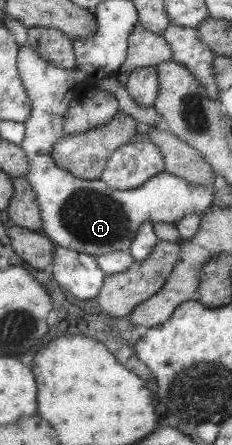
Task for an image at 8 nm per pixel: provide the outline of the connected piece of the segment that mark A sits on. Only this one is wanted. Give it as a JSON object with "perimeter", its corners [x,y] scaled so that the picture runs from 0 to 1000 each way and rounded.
{"perimeter":[[[116,101],[78,108],[69,153],[134,234],[82,326],[125,371],[108,396],[168,461],[172,521],[233,551],[405,578],[483,564],[547,564],[608,503],[703,499],[746,510],[806,479],[875,483],[914,461],[927,413],[815,413],[806,404],[707,384],[616,407],[582,425],[522,429],[470,420],[431,402],[332,402],[289,382],[241,373],[220,337],[276,299],[272,261],[345,193],[315,182],[306,155],[254,155],[168,128]]]}

